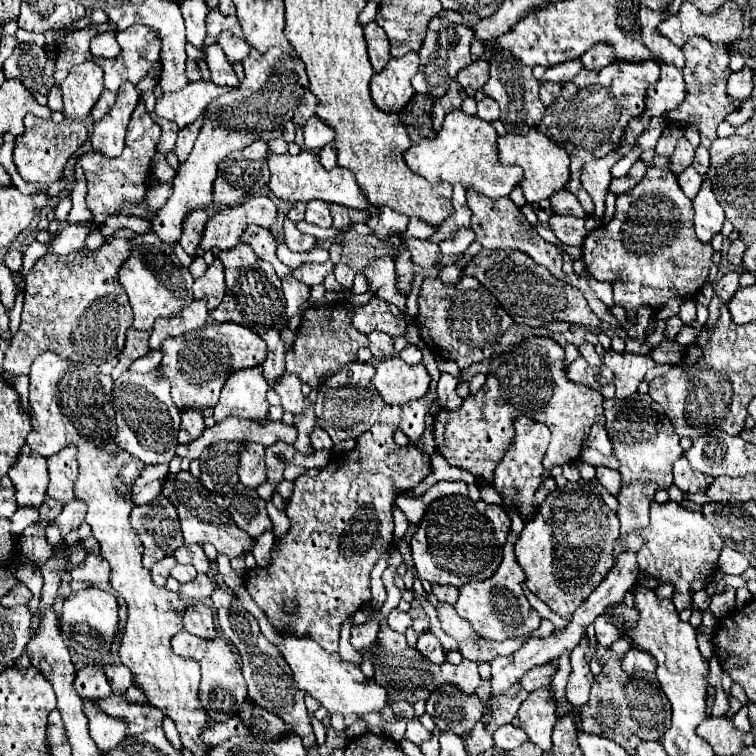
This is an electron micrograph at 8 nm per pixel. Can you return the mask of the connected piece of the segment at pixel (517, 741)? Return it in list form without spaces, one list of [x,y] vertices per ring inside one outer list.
[[[502,725],[498,727],[498,731],[494,731],[494,741],[496,741],[496,747],[500,749],[516,749],[528,741],[528,735],[526,731],[514,725]]]

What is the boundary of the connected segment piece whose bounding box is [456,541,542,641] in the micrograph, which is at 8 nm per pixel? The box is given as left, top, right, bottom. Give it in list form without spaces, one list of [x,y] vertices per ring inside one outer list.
[[[506,541],[504,547],[504,559],[500,563],[500,567],[496,569],[496,573],[486,579],[486,581],[472,581],[460,587],[460,597],[456,603],[456,611],[462,619],[466,619],[474,633],[478,633],[484,639],[492,639],[492,641],[504,641],[510,637],[530,637],[532,631],[538,629],[540,625],[540,615],[538,611],[528,603],[526,595],[524,595],[524,575],[518,569],[518,565],[514,563],[514,545],[510,545],[510,541]]]

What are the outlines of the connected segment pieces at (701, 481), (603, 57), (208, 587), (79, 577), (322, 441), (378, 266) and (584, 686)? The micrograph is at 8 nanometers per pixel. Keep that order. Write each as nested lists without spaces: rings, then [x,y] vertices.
[[[686,457],[674,463],[674,485],[684,493],[704,493],[712,485],[712,481],[714,477],[694,471],[690,463],[686,463]]]
[[[594,45],[594,47],[590,47],[590,51],[586,51],[580,57],[580,61],[582,61],[584,69],[596,69],[598,71],[616,59],[614,59],[614,51],[610,51],[606,45]]]
[[[198,575],[192,583],[186,583],[180,587],[180,595],[182,595],[182,599],[202,601],[202,599],[210,599],[214,587],[218,587],[218,583],[214,583],[214,579],[210,579],[208,575]]]
[[[88,555],[78,567],[70,571],[70,577],[76,581],[86,581],[90,585],[106,587],[110,579],[110,567],[100,555]]]
[[[314,427],[310,439],[312,439],[312,447],[314,447],[316,451],[320,451],[320,449],[332,449],[332,439],[330,439],[330,435],[328,435],[324,429],[320,429],[320,427]]]
[[[392,255],[382,257],[382,261],[374,261],[364,269],[364,275],[370,281],[370,291],[376,291],[378,297],[386,299],[388,303],[396,303],[396,299],[404,299],[398,295],[398,289],[394,287],[394,261]]]
[[[584,637],[584,641],[570,653],[572,671],[570,671],[570,679],[568,679],[568,687],[566,687],[566,699],[574,707],[582,707],[582,705],[588,703],[590,685],[592,685],[592,679],[594,679],[588,663],[584,659],[586,649],[588,649],[588,639]]]

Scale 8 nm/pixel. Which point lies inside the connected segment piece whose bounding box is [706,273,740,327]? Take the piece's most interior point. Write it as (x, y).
(723, 290)

